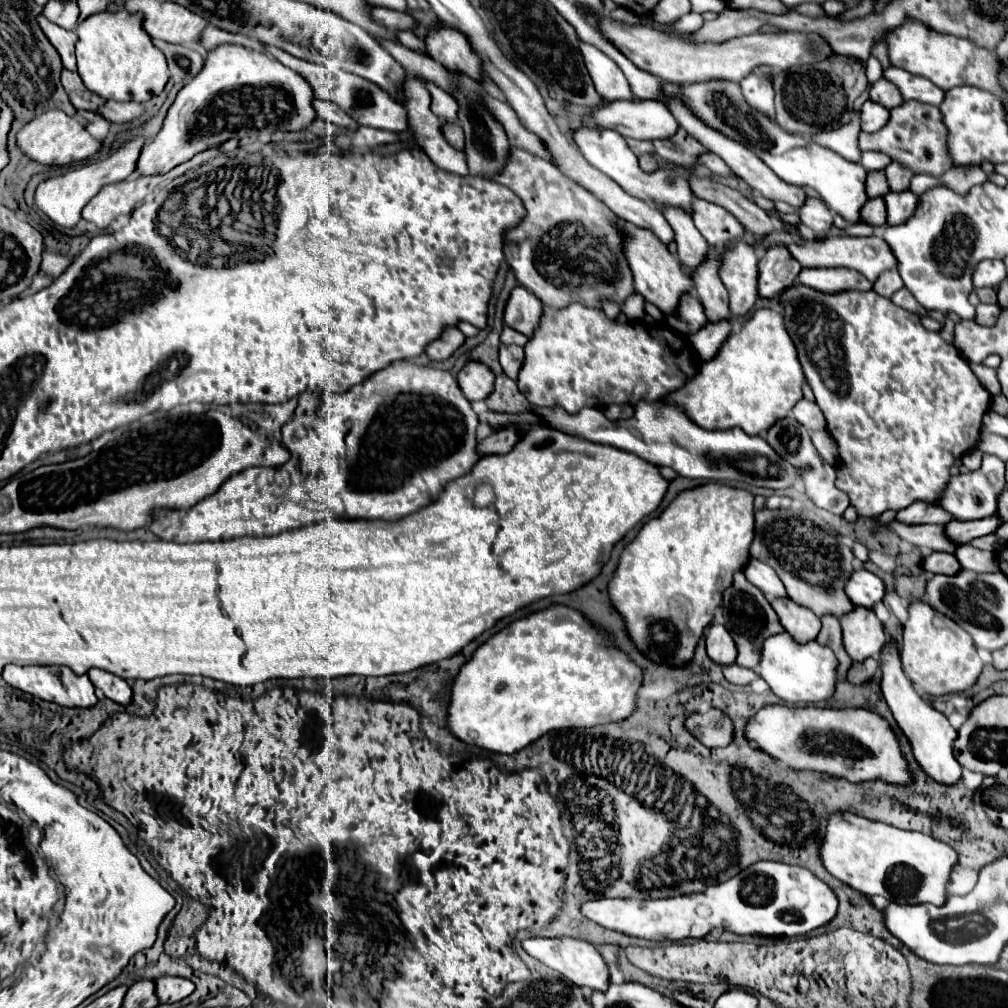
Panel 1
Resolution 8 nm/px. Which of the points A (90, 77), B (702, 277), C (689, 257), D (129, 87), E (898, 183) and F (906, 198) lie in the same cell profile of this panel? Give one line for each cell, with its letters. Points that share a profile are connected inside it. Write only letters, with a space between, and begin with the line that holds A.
A D
B
C
E
F

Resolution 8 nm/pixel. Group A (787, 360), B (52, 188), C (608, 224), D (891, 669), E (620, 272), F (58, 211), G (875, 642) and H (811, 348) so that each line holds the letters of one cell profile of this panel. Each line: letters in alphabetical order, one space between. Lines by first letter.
A
B F
C E
D
G
H

